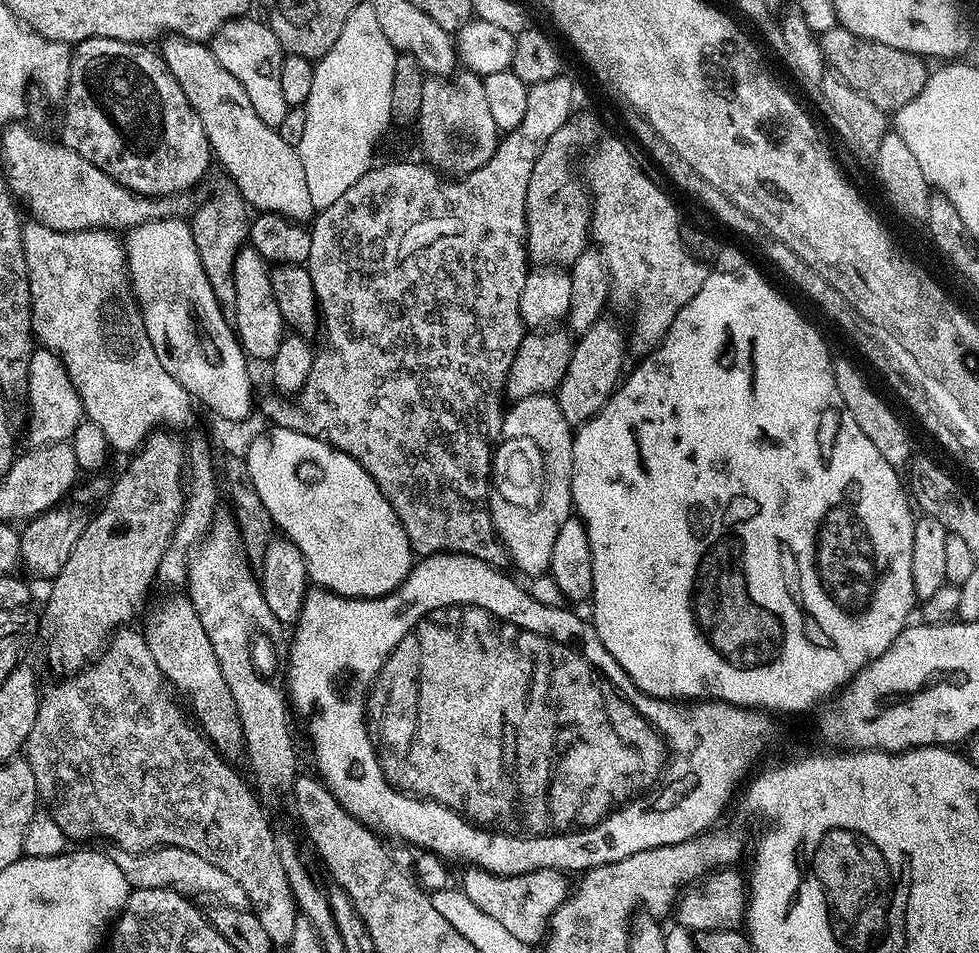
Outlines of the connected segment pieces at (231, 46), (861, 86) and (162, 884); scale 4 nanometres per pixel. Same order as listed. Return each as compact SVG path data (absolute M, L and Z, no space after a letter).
M248 19L228 20L213 34L210 47L214 58L242 82L242 90L246 90L258 118L262 118L266 126L279 129L282 118L290 115L286 97L282 94L282 62L286 53L268 23L263 19Z
M839 26L819 33L818 41L825 65L863 98L868 98L874 106L878 106L878 110L887 114L896 113L899 108L906 106L906 102L918 98L922 86L926 86L928 81L929 65L924 65L927 63L912 52L894 50L894 46L882 46Z
M157 846L146 852L127 852L113 847L110 855L118 870L122 870L129 889L169 888L171 892L179 892L180 895L195 898L197 901L212 900L208 902L213 905L221 904L227 908L249 907L246 890L242 890L242 886L238 886L238 882L230 878L230 874L218 870L214 862L206 862L206 858L198 858L198 854L190 850Z

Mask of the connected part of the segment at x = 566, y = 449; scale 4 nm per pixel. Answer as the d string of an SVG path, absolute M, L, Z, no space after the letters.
M555 395L522 398L511 407L504 413L499 443L492 453L492 524L496 527L496 534L507 550L511 563L516 563L526 577L533 578L543 576L549 571L558 532L574 512L574 428L566 422Z

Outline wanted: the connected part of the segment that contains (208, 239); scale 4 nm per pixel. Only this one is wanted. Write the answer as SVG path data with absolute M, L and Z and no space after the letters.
M227 187L214 193L201 208L199 205L195 209L190 218L190 227L198 258L202 258L202 270L206 270L206 278L210 278L210 290L214 292L214 298L220 303L224 315L232 318L236 314L234 262L248 239L250 209L235 187Z

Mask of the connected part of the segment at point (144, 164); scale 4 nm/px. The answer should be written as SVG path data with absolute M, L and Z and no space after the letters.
M90 38L71 49L69 84L62 103L64 121L60 124L59 139L66 147L73 148L79 156L86 158L86 162L90 162L94 166L98 166L98 170L110 174L110 178L114 178L114 182L118 182L124 188L129 188L132 192L137 192L139 196L178 196L192 190L188 188L194 187L203 178L208 170L208 163L211 165L214 157L206 138L206 130L202 126L202 118L198 118L198 114L190 106L186 94L182 94L182 86L178 86L174 74L170 74L163 55L159 51L151 52L148 48L151 47L144 44L118 42L114 38Z

